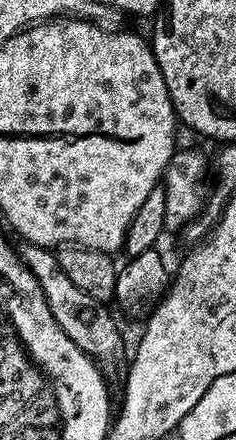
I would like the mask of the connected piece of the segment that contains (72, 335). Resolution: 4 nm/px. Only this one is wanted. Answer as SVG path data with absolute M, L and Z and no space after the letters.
M24 242L19 245L18 255L44 291L46 306L50 306L50 314L54 314L58 326L62 326L66 338L70 338L78 350L95 360L109 385L119 385L126 375L126 352L124 356L124 340L120 337L120 328L115 318L108 313L109 305L78 290L78 286L74 286L74 282L70 282L69 276L63 272L62 266L58 266L53 249Z

